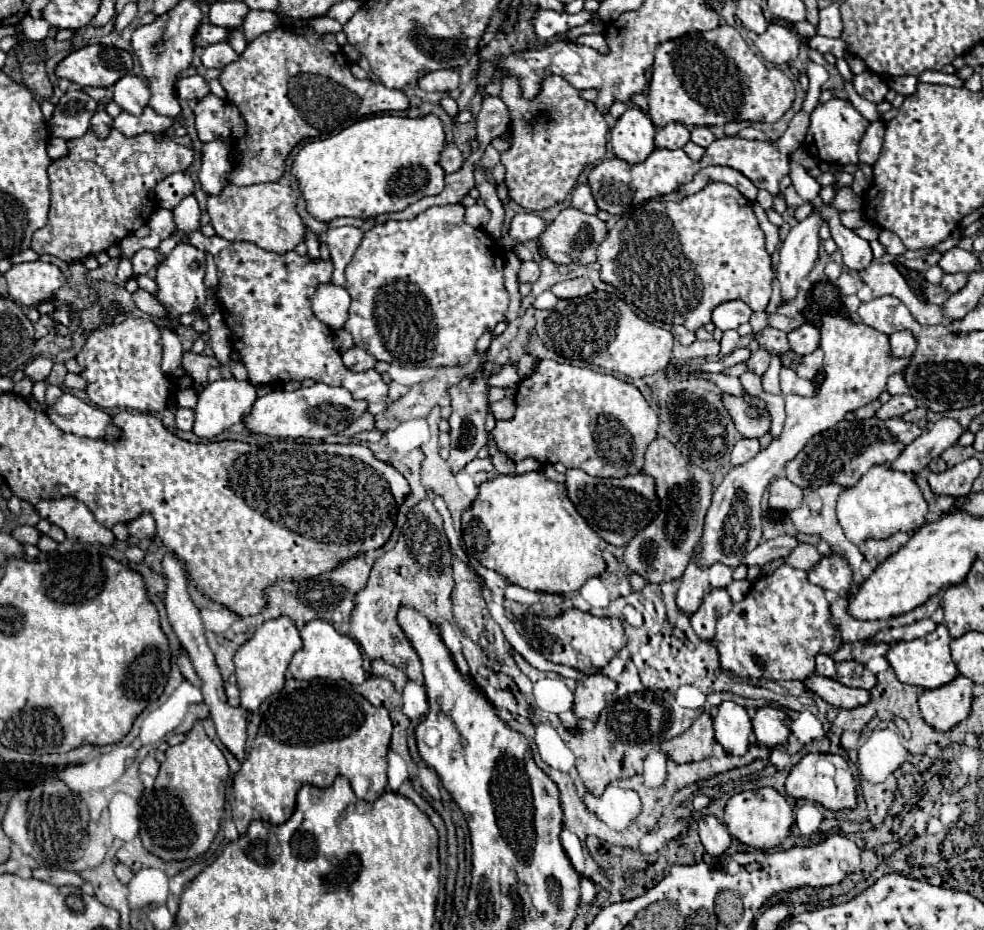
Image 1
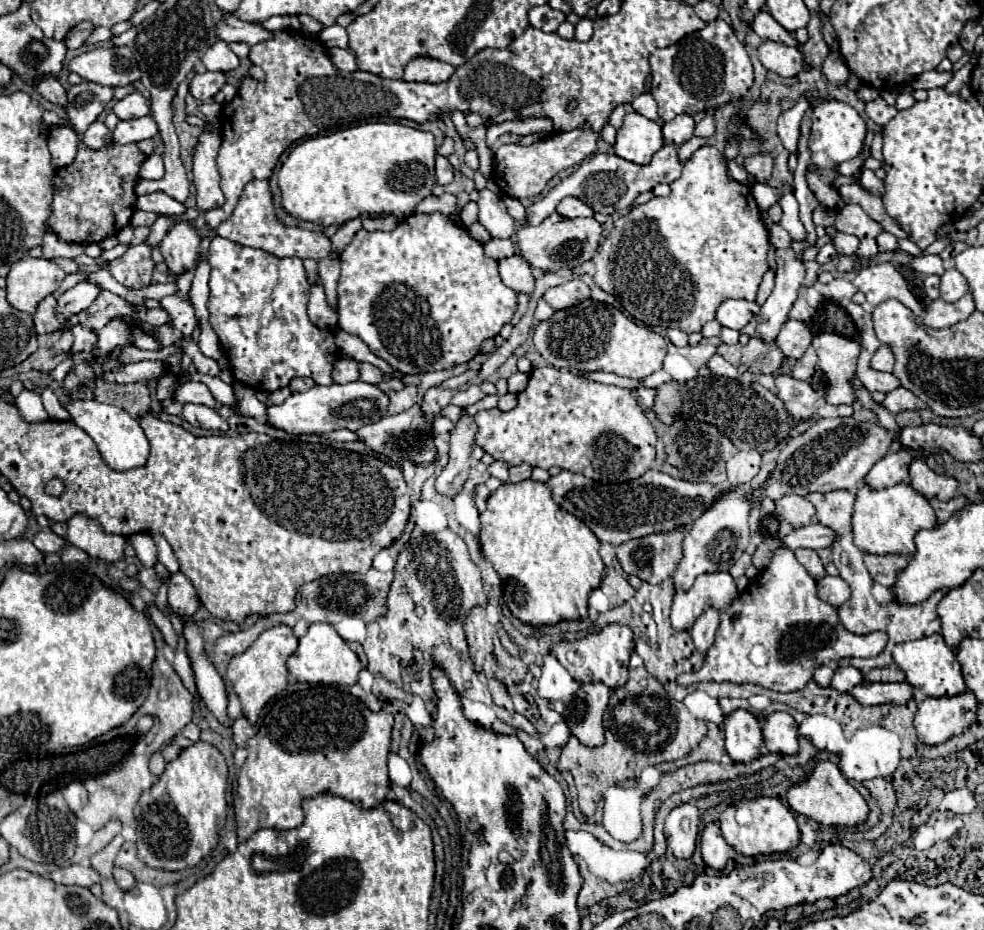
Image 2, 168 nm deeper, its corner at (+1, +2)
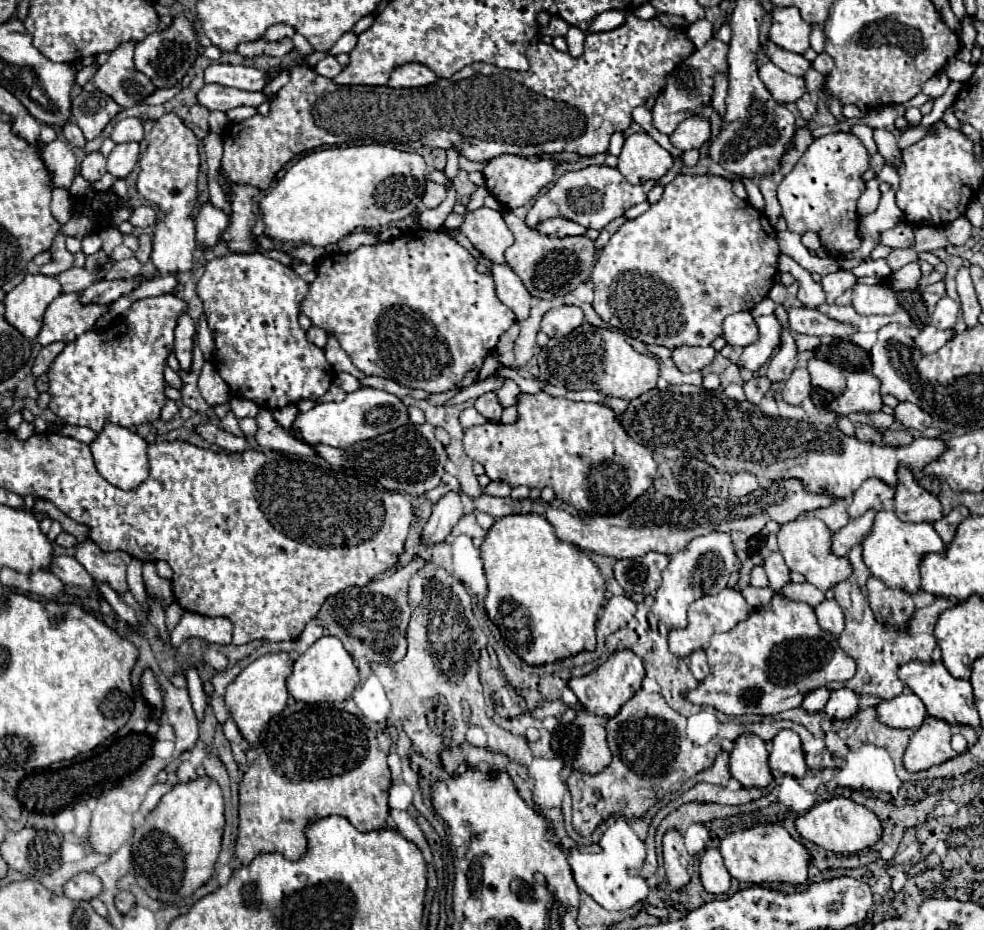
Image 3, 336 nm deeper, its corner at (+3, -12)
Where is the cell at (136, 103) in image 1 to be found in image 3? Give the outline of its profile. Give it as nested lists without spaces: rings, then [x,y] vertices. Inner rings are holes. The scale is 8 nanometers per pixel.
[[[124,118],[120,120],[110,136],[116,144],[124,144],[124,142],[142,142],[144,138],[144,128],[142,122],[138,118]]]

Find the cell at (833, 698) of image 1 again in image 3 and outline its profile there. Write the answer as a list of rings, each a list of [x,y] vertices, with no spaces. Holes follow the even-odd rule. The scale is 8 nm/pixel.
[[[910,690],[902,692],[894,700],[880,702],[876,706],[876,710],[878,710],[880,720],[886,726],[892,726],[892,728],[912,728],[912,730],[916,730],[918,726],[922,726],[922,720],[926,716],[924,702],[916,694],[912,694]]]

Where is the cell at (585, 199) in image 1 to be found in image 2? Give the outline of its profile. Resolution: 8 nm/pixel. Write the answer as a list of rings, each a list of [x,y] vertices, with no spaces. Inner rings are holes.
[[[568,196],[564,198],[558,208],[556,208],[558,214],[566,216],[566,218],[578,218],[578,216],[594,216],[594,210],[590,206],[586,206],[580,198],[576,196]]]

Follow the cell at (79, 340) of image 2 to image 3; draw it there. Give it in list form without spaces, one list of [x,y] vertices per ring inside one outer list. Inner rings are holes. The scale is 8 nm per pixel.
[[[162,294],[156,298],[136,300],[124,318],[116,320],[120,324],[110,324],[104,330],[88,330],[80,334],[76,340],[68,342],[66,348],[54,358],[48,370],[48,394],[50,394],[50,410],[70,426],[88,426],[94,432],[100,432],[106,422],[130,428],[140,426],[144,422],[152,422],[160,418],[160,410],[166,404],[166,380],[164,368],[168,356],[174,352],[174,328],[178,324],[178,316],[186,312],[186,302],[172,294]]]

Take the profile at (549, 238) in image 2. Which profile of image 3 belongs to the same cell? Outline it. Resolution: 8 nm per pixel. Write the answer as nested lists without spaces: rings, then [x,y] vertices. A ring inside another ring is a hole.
[[[504,212],[504,220],[514,234],[514,244],[504,252],[506,266],[510,266],[520,276],[520,280],[524,282],[526,290],[532,296],[552,300],[554,296],[564,296],[572,292],[578,284],[590,278],[596,258],[596,248],[592,240],[588,240],[586,236],[568,236],[568,238],[542,236],[532,228],[528,228],[526,222],[514,216],[512,212]]]

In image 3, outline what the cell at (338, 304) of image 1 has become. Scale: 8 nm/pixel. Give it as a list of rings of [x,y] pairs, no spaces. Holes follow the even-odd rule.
[[[310,328],[308,332],[306,332],[306,338],[308,338],[308,342],[312,342],[314,346],[318,346],[318,348],[324,348],[326,346],[326,340],[328,340],[328,334],[324,332],[324,330],[320,330],[320,328]]]

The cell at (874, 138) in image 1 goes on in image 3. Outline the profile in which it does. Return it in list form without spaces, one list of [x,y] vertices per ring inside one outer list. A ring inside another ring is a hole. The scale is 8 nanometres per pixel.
[[[870,180],[866,182],[866,190],[862,192],[860,200],[858,200],[858,214],[860,216],[866,216],[870,212],[874,212],[878,208],[878,202],[880,202],[880,190],[878,190],[878,180]]]

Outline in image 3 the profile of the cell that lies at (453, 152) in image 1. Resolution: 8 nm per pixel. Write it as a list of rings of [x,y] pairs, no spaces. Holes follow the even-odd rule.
[[[434,182],[426,184],[424,198],[422,198],[424,208],[436,208],[444,202],[444,198],[446,198],[446,188],[442,184],[434,184]]]

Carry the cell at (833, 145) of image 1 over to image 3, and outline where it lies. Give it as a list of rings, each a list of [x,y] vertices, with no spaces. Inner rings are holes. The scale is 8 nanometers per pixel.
[[[838,132],[816,138],[778,186],[778,200],[788,230],[800,236],[804,232],[816,232],[832,258],[856,252],[862,242],[858,236],[856,202],[864,190],[862,174],[868,168],[870,156],[854,134]]]

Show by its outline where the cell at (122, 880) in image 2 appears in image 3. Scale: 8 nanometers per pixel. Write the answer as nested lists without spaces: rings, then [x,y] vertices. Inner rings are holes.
[[[120,892],[120,894],[116,896],[116,908],[118,908],[122,914],[126,914],[132,906],[134,906],[134,896],[132,896],[130,892]]]

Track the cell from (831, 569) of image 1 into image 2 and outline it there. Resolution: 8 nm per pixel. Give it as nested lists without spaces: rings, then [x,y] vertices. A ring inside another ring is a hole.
[[[824,576],[822,580],[818,580],[818,596],[838,608],[848,600],[850,588],[840,576]]]

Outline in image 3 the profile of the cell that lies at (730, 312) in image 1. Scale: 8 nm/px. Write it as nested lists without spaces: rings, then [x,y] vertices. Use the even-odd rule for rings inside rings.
[[[736,312],[724,320],[724,338],[730,346],[750,346],[758,340],[758,328],[750,312]]]

